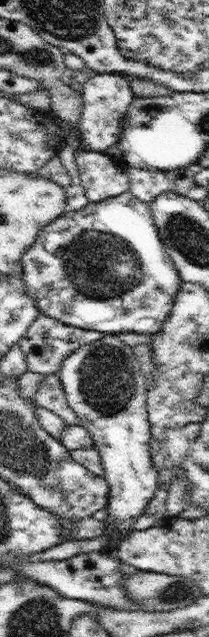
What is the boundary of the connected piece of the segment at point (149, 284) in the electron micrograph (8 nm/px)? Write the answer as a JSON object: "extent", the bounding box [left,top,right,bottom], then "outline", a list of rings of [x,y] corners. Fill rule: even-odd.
{"extent":[22,191,183,336],"outline":[[[126,191],[116,197],[99,201],[96,206],[94,206],[92,202],[89,202],[86,207],[78,212],[68,208],[63,215],[54,219],[54,222],[42,228],[40,234],[38,234],[38,238],[34,240],[34,244],[26,250],[25,255],[22,255],[22,265],[22,277],[26,284],[27,292],[35,299],[35,302],[38,303],[38,309],[42,314],[49,315],[51,318],[57,319],[66,325],[79,327],[79,329],[82,330],[98,331],[103,335],[136,333],[152,336],[158,334],[158,332],[162,332],[165,321],[174,307],[177,293],[180,291],[181,285],[183,284],[158,234],[158,229],[156,228],[156,223],[151,213],[151,203],[144,203],[138,200],[130,191]]]}

